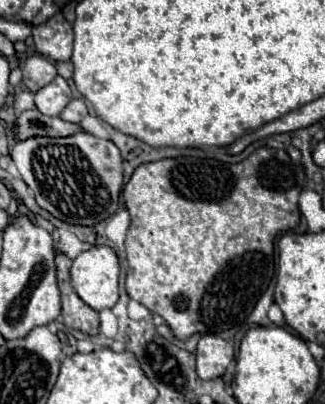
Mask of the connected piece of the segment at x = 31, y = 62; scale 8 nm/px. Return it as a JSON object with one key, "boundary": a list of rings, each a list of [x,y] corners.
{"boundary":[[[36,53],[36,55],[30,55],[26,59],[22,73],[24,73],[24,79],[22,81],[34,93],[40,87],[48,85],[56,77],[56,65],[48,57],[42,57],[42,55]]]}

